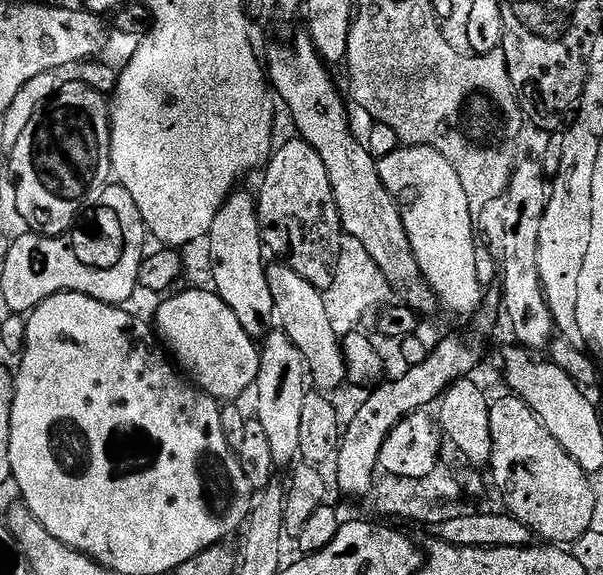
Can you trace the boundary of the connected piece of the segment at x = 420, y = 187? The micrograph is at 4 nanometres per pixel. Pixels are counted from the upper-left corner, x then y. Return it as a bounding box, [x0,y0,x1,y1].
[377,145,483,317]

